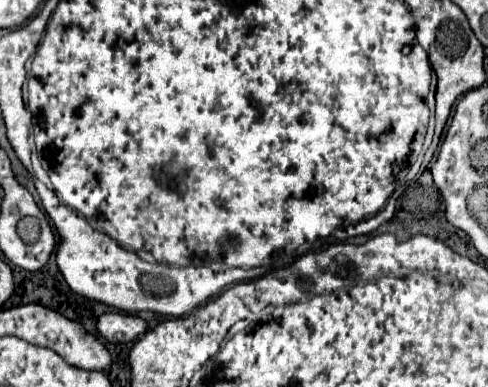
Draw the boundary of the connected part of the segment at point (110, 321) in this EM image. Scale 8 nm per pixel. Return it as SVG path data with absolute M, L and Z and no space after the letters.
M104 313L98 317L96 327L112 343L130 343L148 331L148 323L142 317L128 313Z

